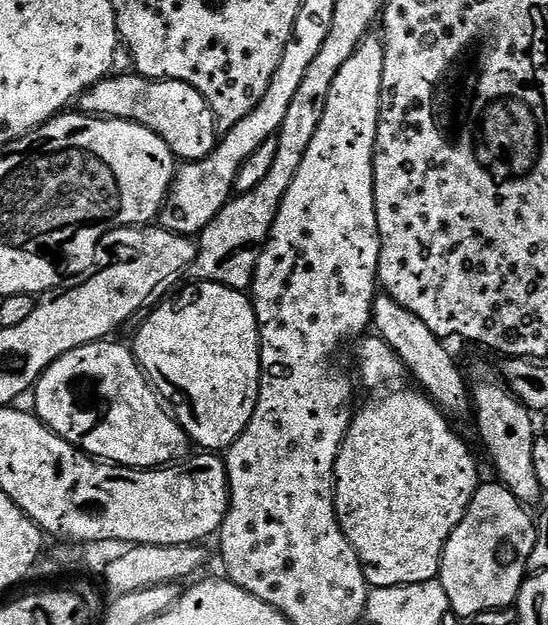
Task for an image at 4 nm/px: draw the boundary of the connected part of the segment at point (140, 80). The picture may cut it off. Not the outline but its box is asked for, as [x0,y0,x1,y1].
[78,73,218,163]

